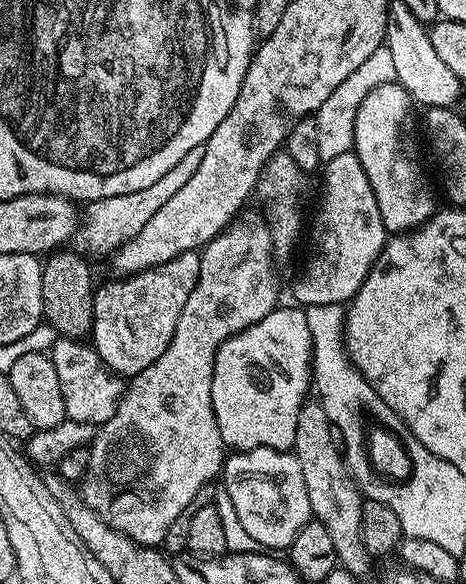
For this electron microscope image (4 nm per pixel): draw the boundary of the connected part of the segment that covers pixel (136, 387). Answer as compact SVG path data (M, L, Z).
M261 216L245 217L235 220L229 229L202 246L200 275L196 287L192 287L192 295L188 295L188 303L184 303L184 311L180 311L180 319L176 319L172 343L168 343L164 355L160 355L152 367L144 367L144 371L129 378L116 407L116 415L104 422L94 435L92 507L111 529L128 535L141 545L161 546L161 541L170 537L172 523L186 512L196 491L211 484L221 474L224 446L212 407L216 351L232 335L260 323L260 319L279 304L278 277L274 274L276 250L270 237L270 226Z

